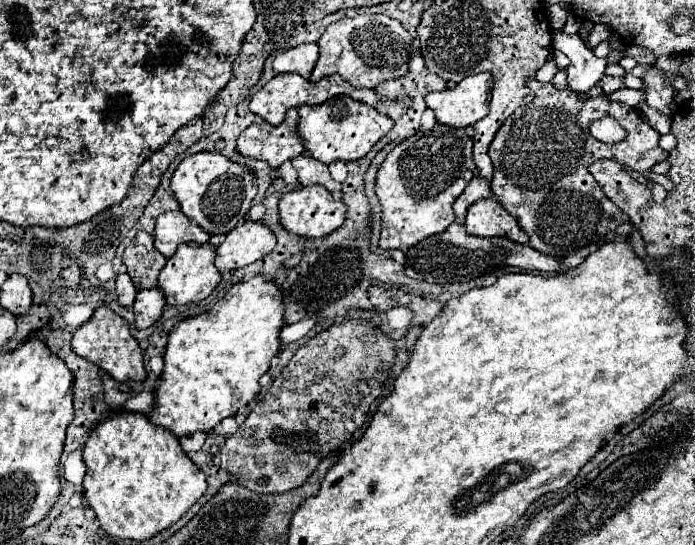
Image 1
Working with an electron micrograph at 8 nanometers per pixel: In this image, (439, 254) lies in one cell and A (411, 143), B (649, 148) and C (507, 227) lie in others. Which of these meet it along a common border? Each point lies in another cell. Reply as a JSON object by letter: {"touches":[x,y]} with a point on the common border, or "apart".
{"A":{"touches":[430,236]},"B":{"touches":[542,252]},"C":{"touches":[493,236]}}

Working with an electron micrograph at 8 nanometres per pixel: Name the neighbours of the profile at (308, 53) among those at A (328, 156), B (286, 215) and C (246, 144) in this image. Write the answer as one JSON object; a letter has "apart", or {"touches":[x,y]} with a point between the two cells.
{"A":"apart","B":"apart","C":"apart"}

